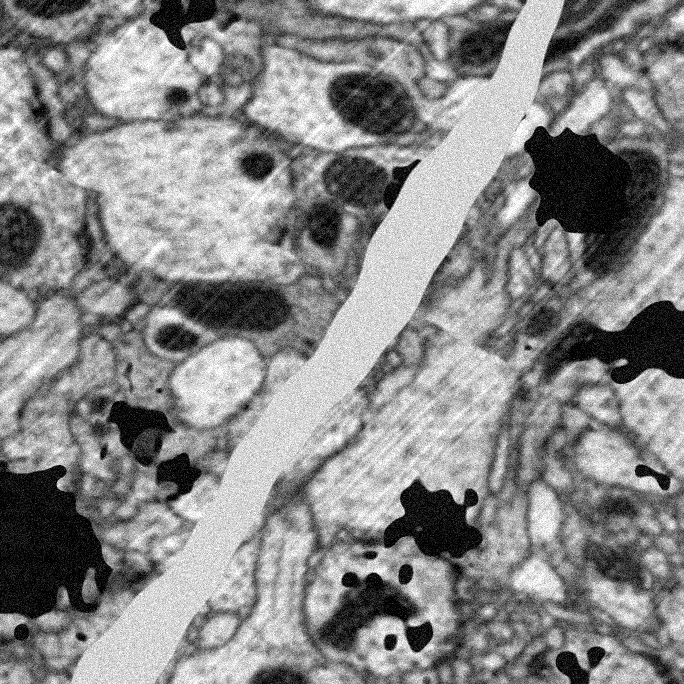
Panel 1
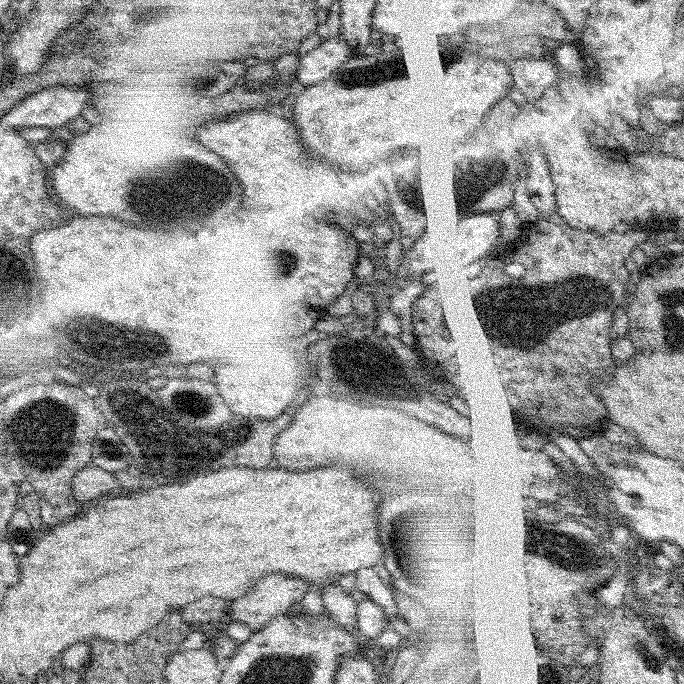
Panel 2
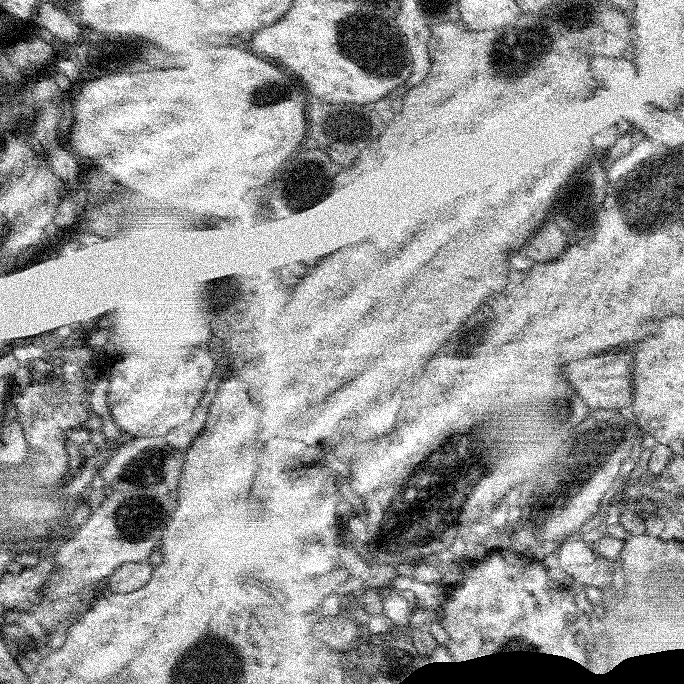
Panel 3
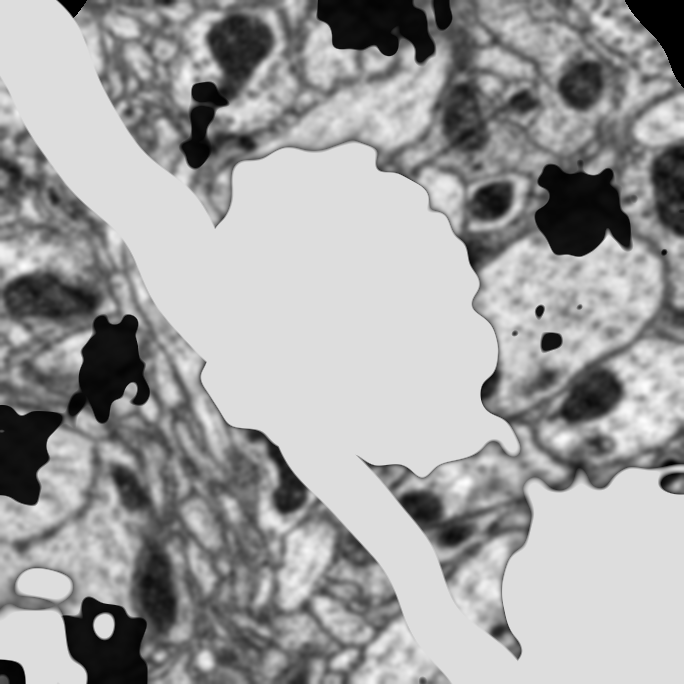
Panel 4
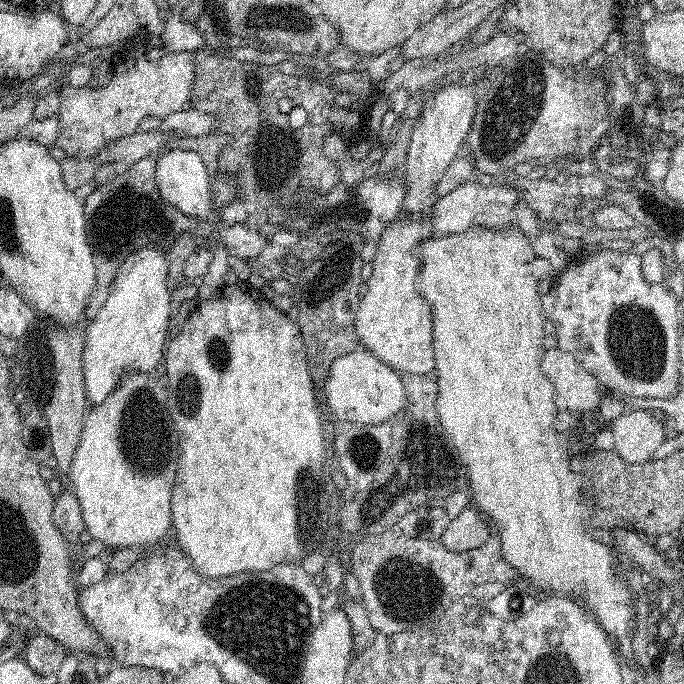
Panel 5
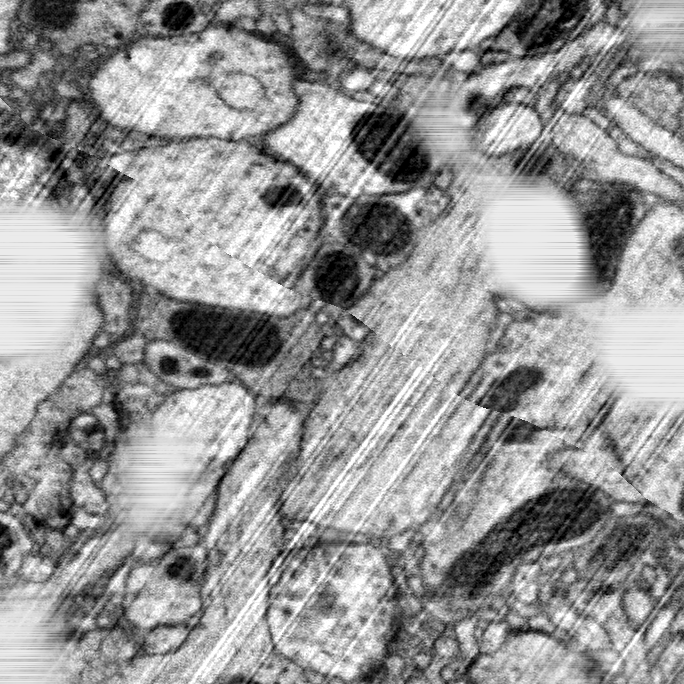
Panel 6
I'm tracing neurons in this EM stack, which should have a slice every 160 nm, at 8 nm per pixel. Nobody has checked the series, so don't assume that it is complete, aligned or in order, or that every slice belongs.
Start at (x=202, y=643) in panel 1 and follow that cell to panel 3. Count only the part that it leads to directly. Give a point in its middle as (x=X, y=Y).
(x=130, y=577)

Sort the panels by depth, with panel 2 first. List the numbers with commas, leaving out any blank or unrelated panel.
2, 5, 4, 1, 6, 3

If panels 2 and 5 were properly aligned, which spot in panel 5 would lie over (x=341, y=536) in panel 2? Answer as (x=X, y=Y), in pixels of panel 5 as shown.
(x=503, y=297)

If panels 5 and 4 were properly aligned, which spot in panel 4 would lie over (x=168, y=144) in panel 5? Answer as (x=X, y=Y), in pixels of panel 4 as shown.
(x=294, y=557)

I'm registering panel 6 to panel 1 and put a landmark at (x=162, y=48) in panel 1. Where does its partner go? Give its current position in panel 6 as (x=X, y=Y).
(x=161, y=80)

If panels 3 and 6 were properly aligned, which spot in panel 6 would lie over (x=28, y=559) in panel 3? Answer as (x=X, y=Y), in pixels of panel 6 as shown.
(x=61, y=613)

